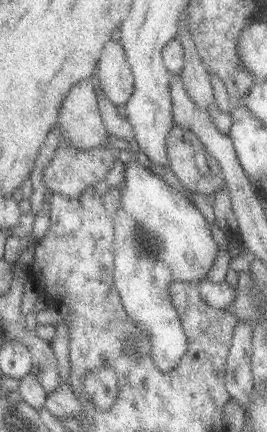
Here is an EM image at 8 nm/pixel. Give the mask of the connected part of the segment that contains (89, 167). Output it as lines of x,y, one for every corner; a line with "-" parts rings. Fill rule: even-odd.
67,143
58,145
48,162
48,167
43,170
41,179
48,195
57,194
64,198
78,198
84,189
105,179
115,159
111,151
104,146
86,151
78,150

